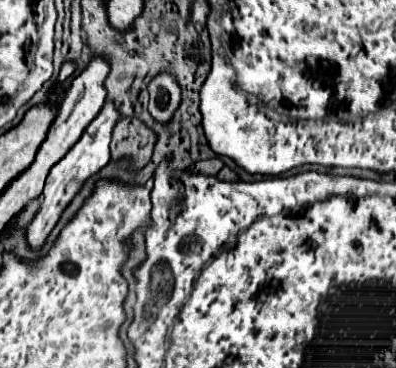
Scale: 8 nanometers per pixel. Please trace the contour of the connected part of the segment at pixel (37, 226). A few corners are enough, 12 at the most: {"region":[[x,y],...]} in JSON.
{"region":[[103,105],[49,171],[27,241],[39,249],[87,177],[109,163],[121,113]]}

